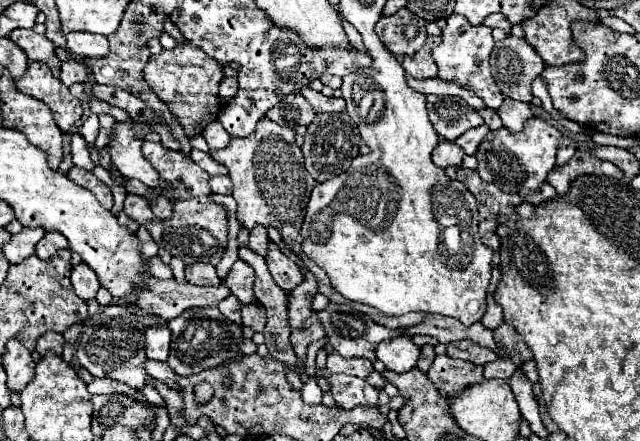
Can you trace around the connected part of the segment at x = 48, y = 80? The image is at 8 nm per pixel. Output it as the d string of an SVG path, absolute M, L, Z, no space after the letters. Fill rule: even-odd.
M29 62L27 72L17 80L17 88L27 96L45 102L63 132L67 132L83 116L81 102L51 74L49 66L43 62Z

